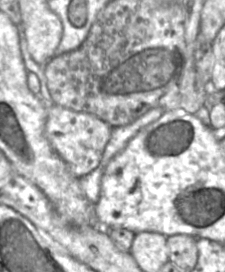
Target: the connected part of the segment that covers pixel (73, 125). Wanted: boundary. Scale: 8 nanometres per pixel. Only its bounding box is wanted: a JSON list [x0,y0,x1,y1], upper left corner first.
[46,104,112,178]

